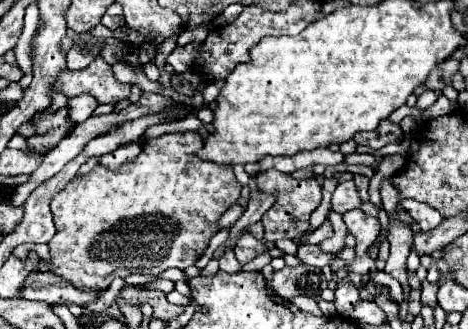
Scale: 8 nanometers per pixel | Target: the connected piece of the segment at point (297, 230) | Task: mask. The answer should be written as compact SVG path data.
M271 168L267 172L259 172L255 176L255 180L263 194L273 194L277 198L275 204L261 218L261 222L265 226L265 240L271 244L281 238L295 240L295 238L307 234L309 232L309 216L321 202L321 184L317 180L297 180L291 174L279 172L275 168Z

